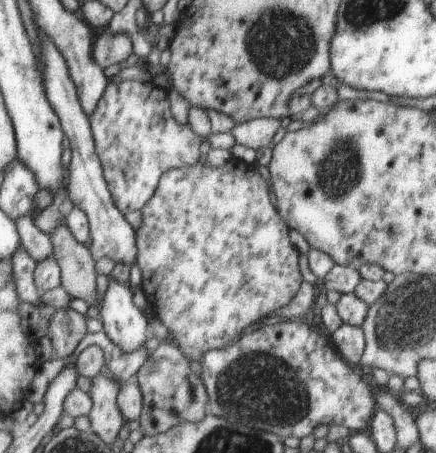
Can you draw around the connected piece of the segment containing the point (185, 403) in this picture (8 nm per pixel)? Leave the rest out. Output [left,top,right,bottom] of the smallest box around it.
[134,340,208,437]

